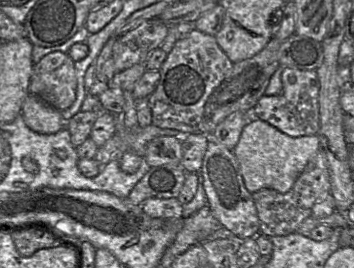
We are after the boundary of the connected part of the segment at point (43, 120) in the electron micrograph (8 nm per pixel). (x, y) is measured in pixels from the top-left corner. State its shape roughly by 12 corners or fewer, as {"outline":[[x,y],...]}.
{"outline":[[32,94],[23,102],[26,125],[40,134],[66,127],[60,110]]}

